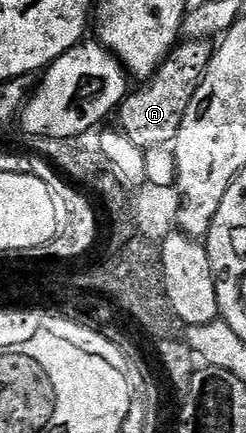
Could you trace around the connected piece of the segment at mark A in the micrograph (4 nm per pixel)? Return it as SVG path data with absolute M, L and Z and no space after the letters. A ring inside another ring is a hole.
M184 39L177 44L160 66L159 71L147 82L145 89L129 92L118 110L119 128L138 147L145 151L159 149L173 144L184 122L186 111L200 86L200 80L206 75L212 61L214 45L208 39Z

